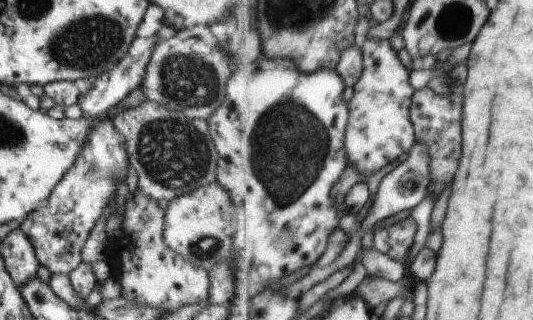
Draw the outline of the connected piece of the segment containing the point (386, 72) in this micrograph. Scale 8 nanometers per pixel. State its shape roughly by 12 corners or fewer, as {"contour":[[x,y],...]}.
{"contour":[[370,40],[350,93],[349,162],[370,176],[417,145],[411,70]]}

